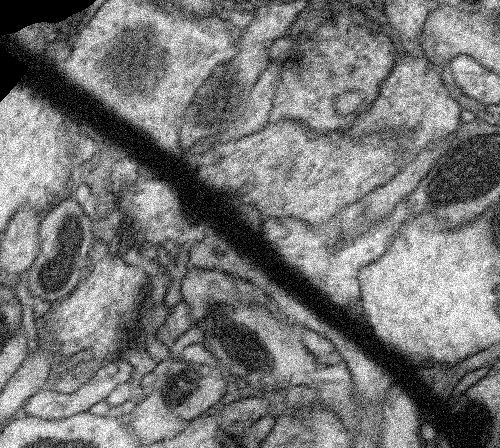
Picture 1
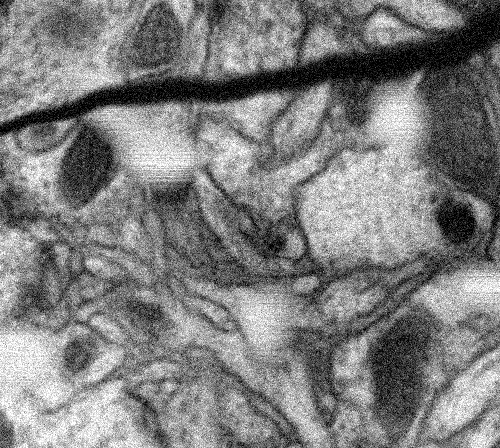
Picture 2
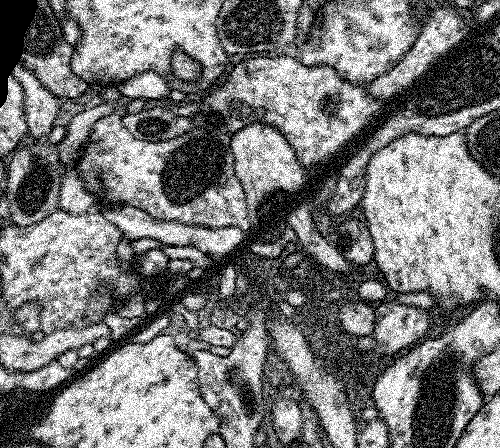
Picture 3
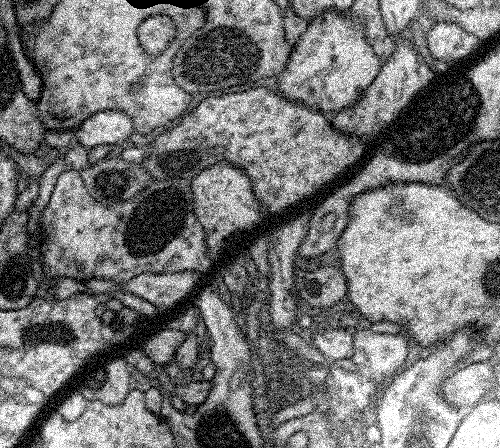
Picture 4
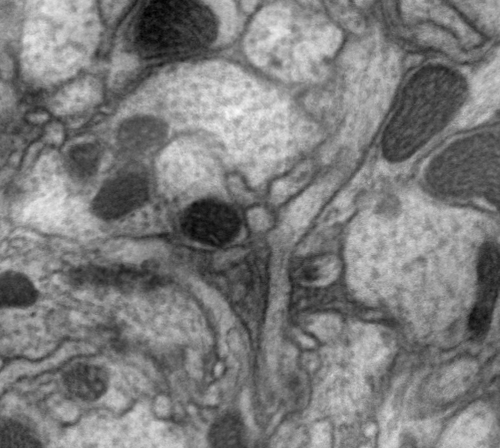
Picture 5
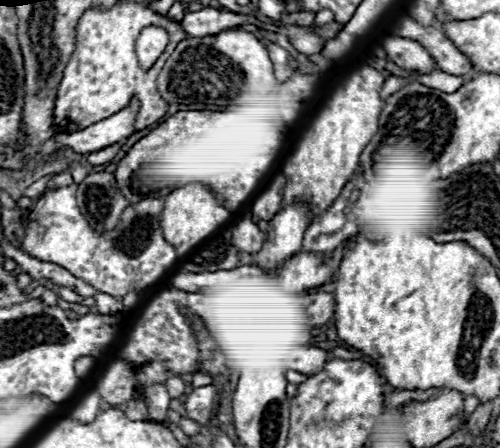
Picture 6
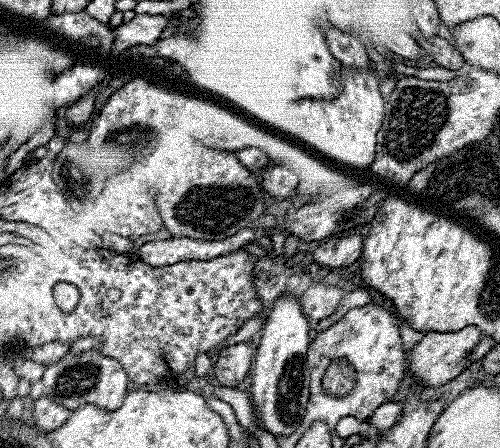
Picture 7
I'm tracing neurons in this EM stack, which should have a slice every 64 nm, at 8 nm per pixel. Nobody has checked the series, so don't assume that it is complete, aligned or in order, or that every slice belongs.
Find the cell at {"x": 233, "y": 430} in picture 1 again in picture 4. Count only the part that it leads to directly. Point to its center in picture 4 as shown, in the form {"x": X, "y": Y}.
{"x": 195, "y": 393}

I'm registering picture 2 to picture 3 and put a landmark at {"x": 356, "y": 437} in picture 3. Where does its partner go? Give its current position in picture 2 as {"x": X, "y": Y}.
{"x": 322, "y": 431}

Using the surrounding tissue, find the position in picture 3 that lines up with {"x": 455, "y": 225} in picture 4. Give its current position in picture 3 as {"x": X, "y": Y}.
{"x": 457, "y": 181}

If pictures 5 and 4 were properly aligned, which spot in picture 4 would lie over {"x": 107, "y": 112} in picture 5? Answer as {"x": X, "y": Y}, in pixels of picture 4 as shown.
{"x": 137, "y": 142}

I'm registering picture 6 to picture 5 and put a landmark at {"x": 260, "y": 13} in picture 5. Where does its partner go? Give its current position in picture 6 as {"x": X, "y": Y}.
{"x": 299, "y": 76}

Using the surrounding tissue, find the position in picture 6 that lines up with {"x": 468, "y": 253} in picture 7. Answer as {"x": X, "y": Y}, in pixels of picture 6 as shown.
{"x": 439, "y": 322}

